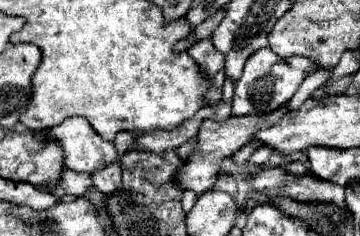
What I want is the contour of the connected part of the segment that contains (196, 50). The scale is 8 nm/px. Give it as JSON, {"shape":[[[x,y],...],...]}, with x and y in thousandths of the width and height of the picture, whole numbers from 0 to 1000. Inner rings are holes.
{"shape":[[[558,165],[558,174],[547,174],[542,191],[531,191],[525,208],[519,208],[519,225],[531,233],[531,250],[564,292],[564,309],[575,318],[575,326],[597,326],[603,318],[603,301],[608,292],[619,292],[619,242],[614,242],[614,225],[603,225],[597,208],[592,208],[592,182],[586,182],[586,165]]]}

